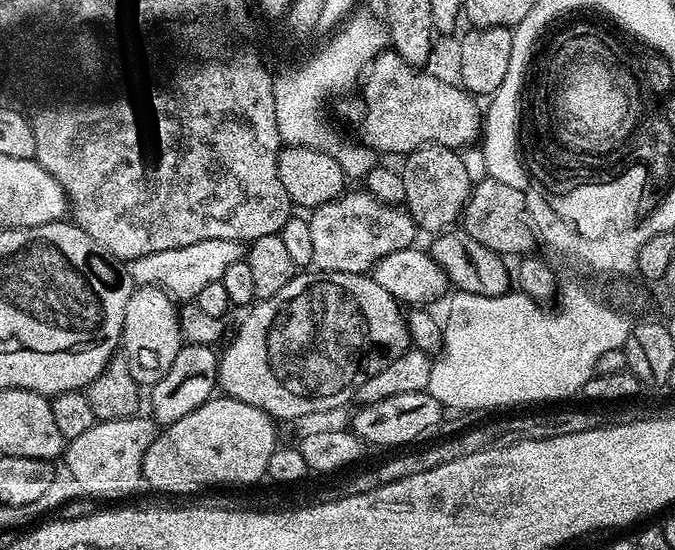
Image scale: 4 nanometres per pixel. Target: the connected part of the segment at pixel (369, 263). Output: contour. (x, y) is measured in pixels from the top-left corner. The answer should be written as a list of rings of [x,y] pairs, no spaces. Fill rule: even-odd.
[[[367,190],[345,191],[337,200],[311,209],[307,217],[310,238],[314,238],[312,264],[322,272],[368,274],[377,262],[394,250],[413,247],[418,229],[412,215],[403,207],[387,204]]]

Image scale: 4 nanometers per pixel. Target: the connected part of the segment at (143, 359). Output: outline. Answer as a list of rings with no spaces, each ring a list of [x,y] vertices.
[[[133,287],[126,302],[122,355],[126,358],[126,366],[130,366],[130,374],[137,386],[157,384],[162,374],[170,370],[174,354],[178,354],[181,347],[180,314],[172,297],[160,288]]]

